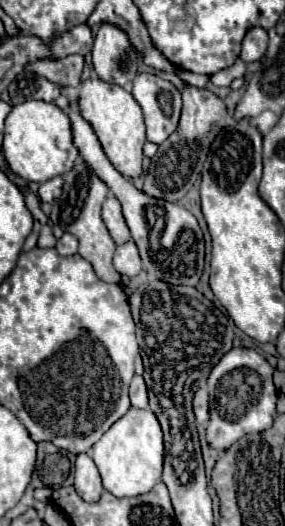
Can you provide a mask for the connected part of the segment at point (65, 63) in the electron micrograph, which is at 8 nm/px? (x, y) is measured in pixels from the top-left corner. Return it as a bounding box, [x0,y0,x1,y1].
[26,55,84,87]

